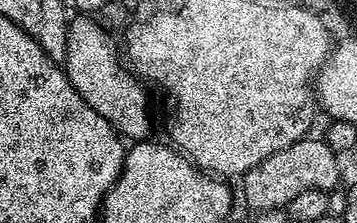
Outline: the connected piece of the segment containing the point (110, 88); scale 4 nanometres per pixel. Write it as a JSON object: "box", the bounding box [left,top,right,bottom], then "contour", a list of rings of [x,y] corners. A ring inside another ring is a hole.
{"box":[63,16,153,140],"contour":[[[77,16],[67,26],[67,52],[63,69],[70,84],[83,100],[125,140],[145,140],[150,137],[153,122],[149,119],[149,94],[146,87],[123,65],[119,42],[112,38],[93,16]]]}

